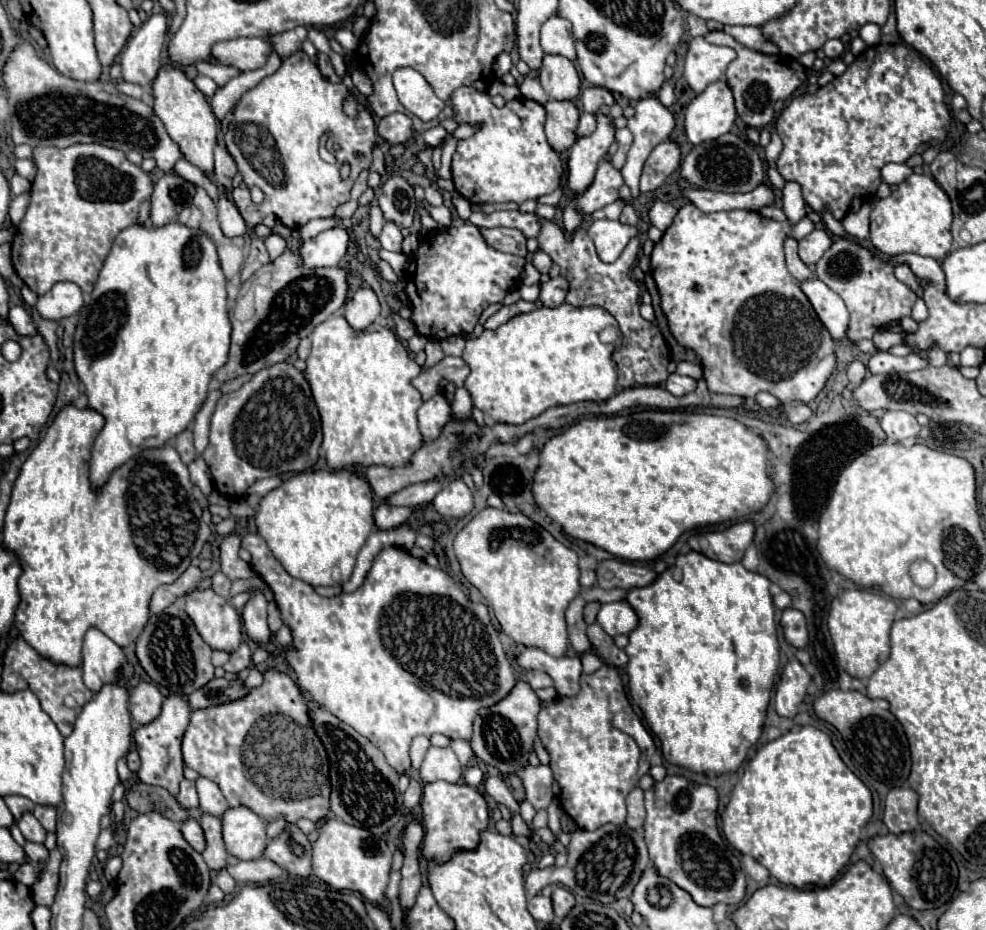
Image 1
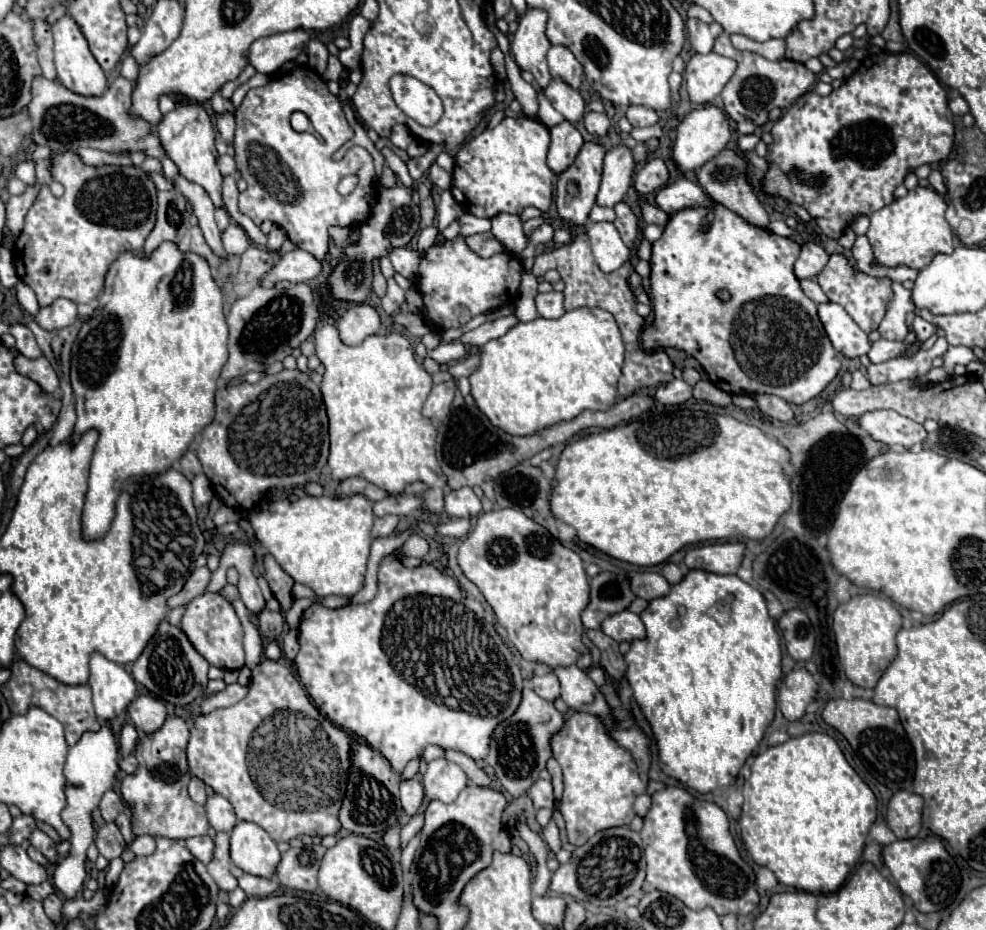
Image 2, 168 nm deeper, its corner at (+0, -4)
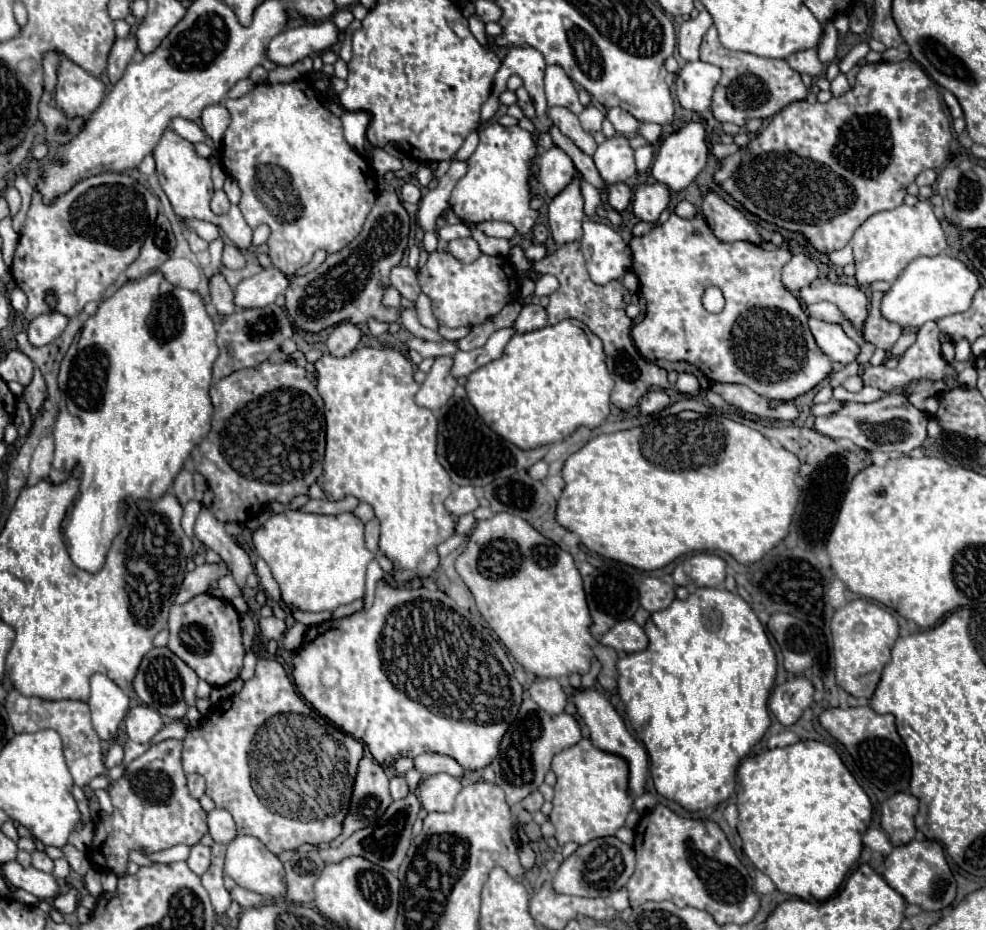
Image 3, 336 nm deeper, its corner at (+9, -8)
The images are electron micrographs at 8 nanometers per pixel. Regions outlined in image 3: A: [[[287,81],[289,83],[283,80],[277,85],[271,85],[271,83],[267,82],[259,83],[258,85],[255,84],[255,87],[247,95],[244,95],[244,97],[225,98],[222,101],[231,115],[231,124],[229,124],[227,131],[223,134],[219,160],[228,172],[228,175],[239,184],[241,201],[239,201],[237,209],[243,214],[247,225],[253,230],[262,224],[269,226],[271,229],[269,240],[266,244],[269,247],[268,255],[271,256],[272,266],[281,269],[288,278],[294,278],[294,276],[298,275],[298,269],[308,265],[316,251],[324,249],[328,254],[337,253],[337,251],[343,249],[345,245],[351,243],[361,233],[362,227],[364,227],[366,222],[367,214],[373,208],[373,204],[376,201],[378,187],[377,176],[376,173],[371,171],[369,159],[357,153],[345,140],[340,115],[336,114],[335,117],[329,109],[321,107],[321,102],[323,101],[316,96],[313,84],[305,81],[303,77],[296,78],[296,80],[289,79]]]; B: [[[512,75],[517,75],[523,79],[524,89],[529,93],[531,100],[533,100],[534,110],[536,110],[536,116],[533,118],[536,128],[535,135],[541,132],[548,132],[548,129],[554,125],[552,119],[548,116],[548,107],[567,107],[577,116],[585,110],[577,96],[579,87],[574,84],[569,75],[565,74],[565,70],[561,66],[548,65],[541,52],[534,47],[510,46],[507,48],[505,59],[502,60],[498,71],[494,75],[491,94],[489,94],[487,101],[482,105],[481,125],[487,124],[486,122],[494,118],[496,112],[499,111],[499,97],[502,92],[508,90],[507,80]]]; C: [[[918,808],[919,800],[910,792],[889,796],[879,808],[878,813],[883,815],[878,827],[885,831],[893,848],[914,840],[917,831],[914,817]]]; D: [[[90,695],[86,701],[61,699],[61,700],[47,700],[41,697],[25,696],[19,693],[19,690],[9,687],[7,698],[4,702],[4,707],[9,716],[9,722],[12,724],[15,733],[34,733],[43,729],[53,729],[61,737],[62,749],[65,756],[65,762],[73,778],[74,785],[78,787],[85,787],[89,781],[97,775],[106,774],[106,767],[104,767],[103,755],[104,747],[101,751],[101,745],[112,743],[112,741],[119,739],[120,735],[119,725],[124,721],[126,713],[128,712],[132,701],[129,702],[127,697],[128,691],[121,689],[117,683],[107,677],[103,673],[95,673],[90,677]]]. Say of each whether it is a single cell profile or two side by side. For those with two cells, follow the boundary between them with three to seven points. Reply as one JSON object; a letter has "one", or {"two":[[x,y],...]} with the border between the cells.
{"A":"one","B":{"two":[[547,63],[543,72],[543,91],[548,106]]},"C":"one","D":{"two":[[87,702],[93,730],[103,743]]}}

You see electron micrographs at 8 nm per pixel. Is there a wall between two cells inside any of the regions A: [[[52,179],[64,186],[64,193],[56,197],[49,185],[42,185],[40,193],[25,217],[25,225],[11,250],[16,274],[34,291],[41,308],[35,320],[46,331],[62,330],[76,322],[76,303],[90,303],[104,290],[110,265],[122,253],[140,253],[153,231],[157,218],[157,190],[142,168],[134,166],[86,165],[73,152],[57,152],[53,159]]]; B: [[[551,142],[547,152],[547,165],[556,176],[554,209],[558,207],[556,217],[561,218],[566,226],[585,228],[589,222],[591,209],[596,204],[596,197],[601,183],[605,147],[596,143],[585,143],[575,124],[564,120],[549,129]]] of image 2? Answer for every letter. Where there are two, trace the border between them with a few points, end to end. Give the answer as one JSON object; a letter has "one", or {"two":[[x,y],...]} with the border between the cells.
{"A":{"two":[[75,303],[69,298],[59,297],[41,308]]},"B":{"two":[[584,142],[573,162],[556,176]]}}

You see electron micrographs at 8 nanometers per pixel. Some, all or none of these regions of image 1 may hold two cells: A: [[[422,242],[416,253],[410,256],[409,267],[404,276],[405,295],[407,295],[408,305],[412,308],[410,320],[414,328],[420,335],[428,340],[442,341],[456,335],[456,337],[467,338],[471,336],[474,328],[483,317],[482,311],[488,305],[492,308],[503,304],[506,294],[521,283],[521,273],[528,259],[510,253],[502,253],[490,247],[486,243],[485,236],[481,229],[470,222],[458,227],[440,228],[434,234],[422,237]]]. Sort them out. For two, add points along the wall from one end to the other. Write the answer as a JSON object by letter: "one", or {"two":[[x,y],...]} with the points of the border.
{"A":"one"}

